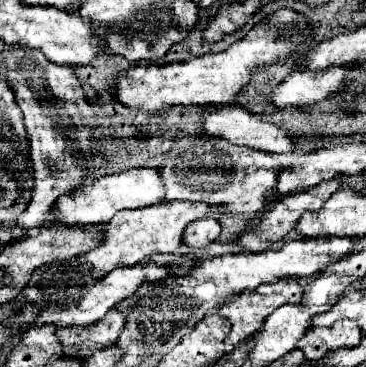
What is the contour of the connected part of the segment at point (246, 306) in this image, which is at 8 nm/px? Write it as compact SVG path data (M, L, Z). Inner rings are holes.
M283 278L283 280L275 282L275 284L263 284L263 286L257 286L255 290L245 290L243 294L237 295L237 298L232 299L229 304L223 306L219 312L219 314L227 318L231 326L233 326L233 330L231 330L231 334L225 338L225 342L227 342L229 346L241 344L241 340L247 340L253 332L257 332L257 330L263 326L265 318L267 318L271 312L283 304L299 304L302 296L303 288L298 284L297 280L293 278L289 278L289 280Z

